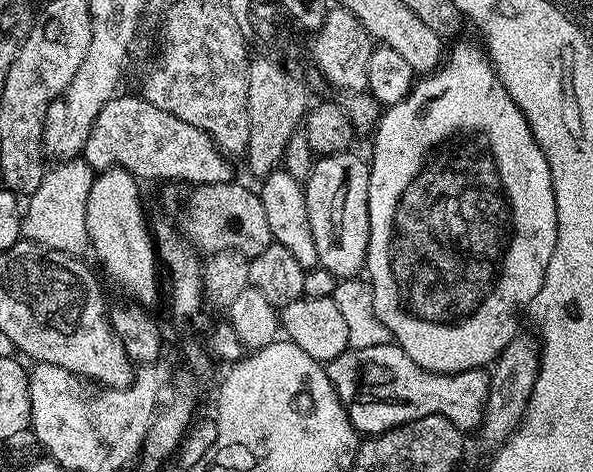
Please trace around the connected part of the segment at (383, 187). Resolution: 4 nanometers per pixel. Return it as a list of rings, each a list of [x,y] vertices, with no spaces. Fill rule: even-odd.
[[[459,43],[452,51],[450,48],[440,70],[424,74],[400,103],[394,103],[380,114],[373,131],[375,152],[369,155],[369,249],[365,271],[373,289],[375,312],[377,317],[381,317],[385,329],[391,331],[392,340],[404,353],[413,357],[417,365],[446,375],[494,364],[520,330],[519,314],[522,311],[524,314],[530,308],[533,297],[537,297],[537,289],[541,289],[541,281],[545,281],[545,269],[549,269],[549,257],[553,257],[553,249],[557,245],[557,201],[549,161],[545,161],[545,153],[541,153],[533,137],[531,124],[504,89],[490,58],[476,47]]]

